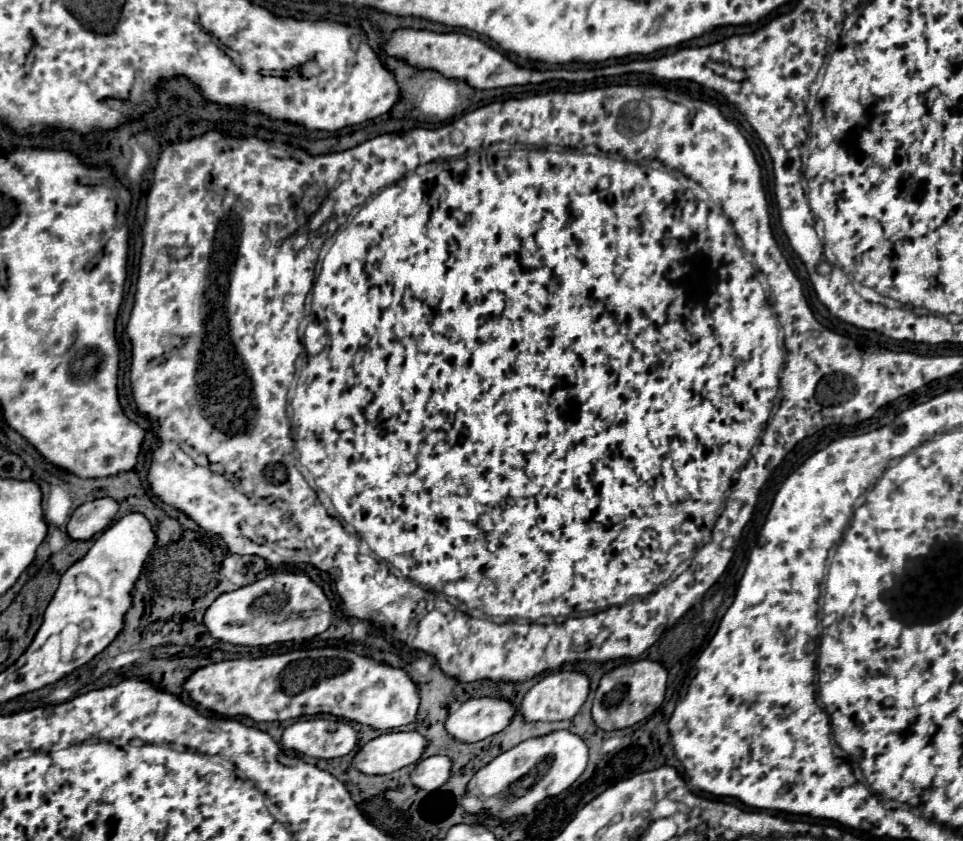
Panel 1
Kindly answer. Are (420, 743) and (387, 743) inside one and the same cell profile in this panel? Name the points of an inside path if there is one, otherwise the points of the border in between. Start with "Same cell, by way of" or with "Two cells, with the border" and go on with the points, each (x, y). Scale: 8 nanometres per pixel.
Same cell, by way of (403, 740)

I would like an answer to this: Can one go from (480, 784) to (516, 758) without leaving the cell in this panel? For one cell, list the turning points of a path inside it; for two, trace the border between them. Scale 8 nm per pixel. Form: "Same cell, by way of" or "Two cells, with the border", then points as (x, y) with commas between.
Same cell, by way of (497, 769)

